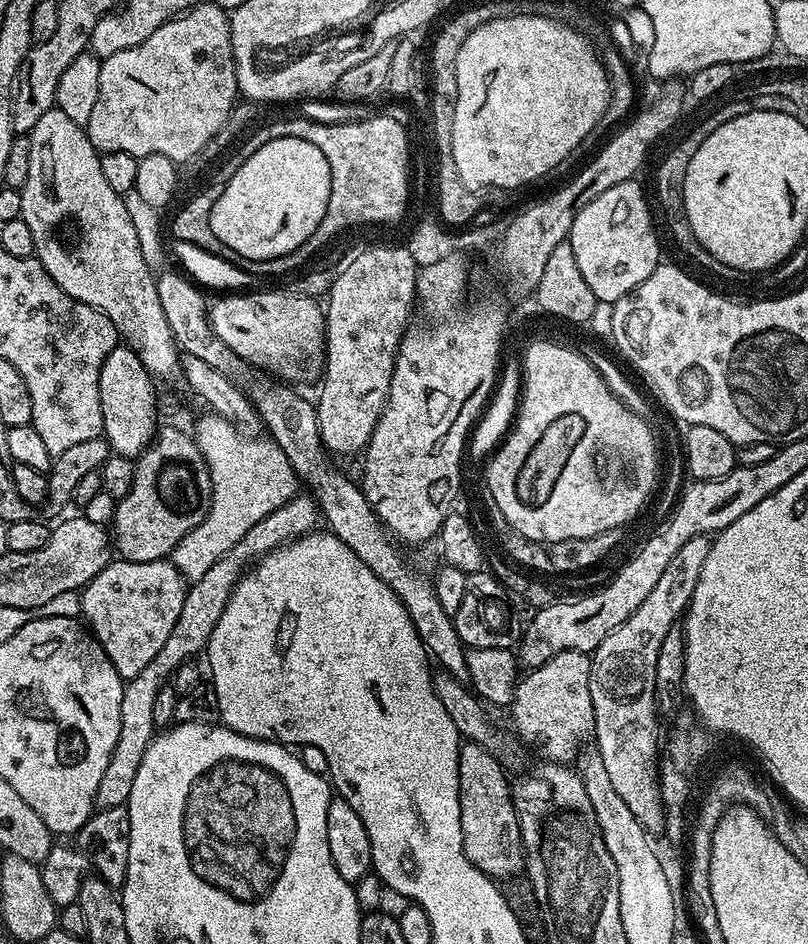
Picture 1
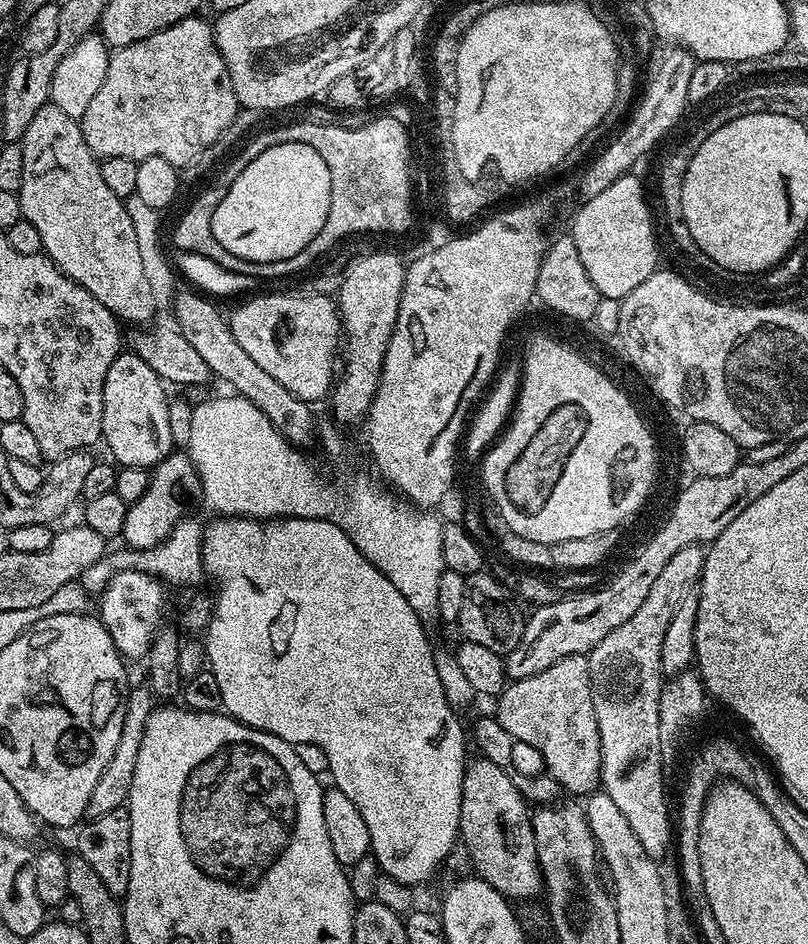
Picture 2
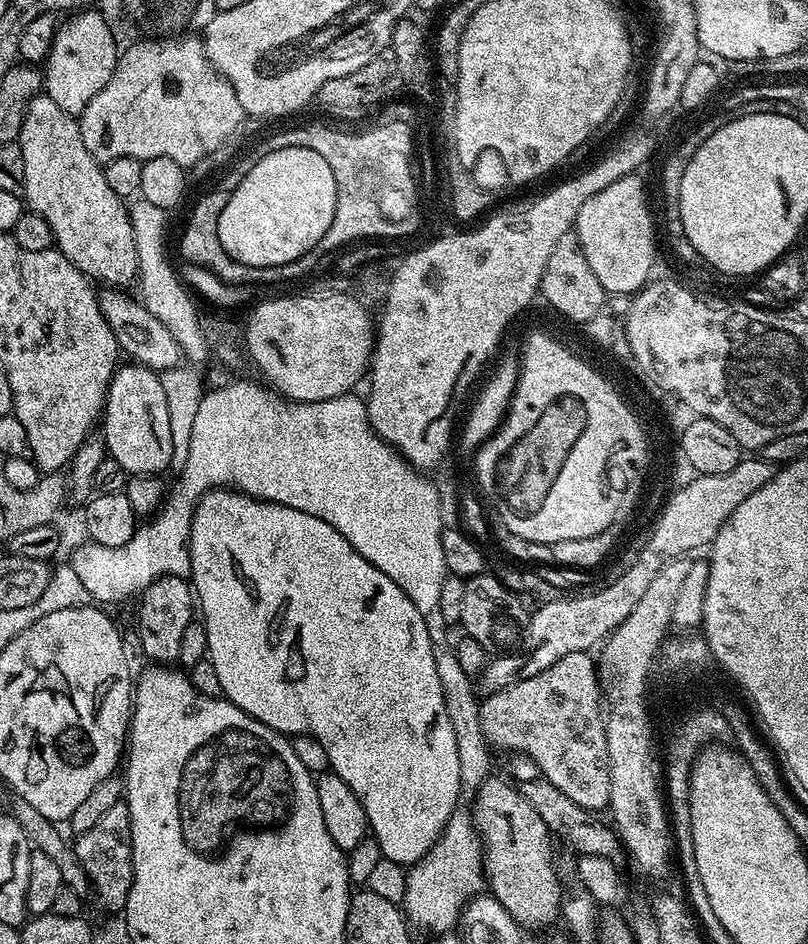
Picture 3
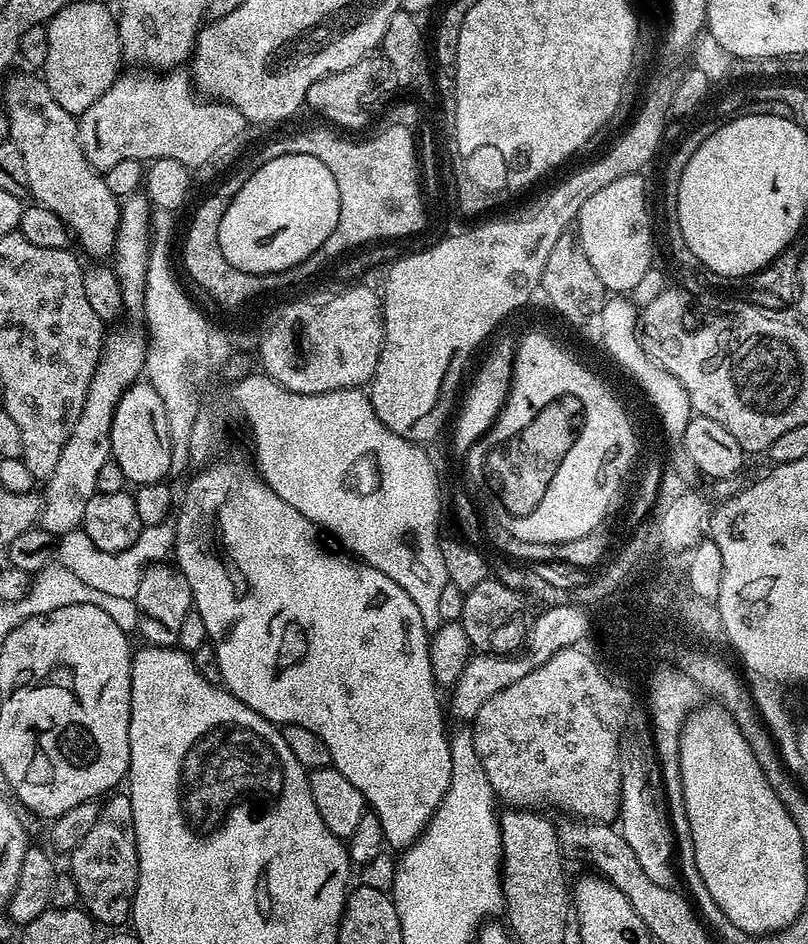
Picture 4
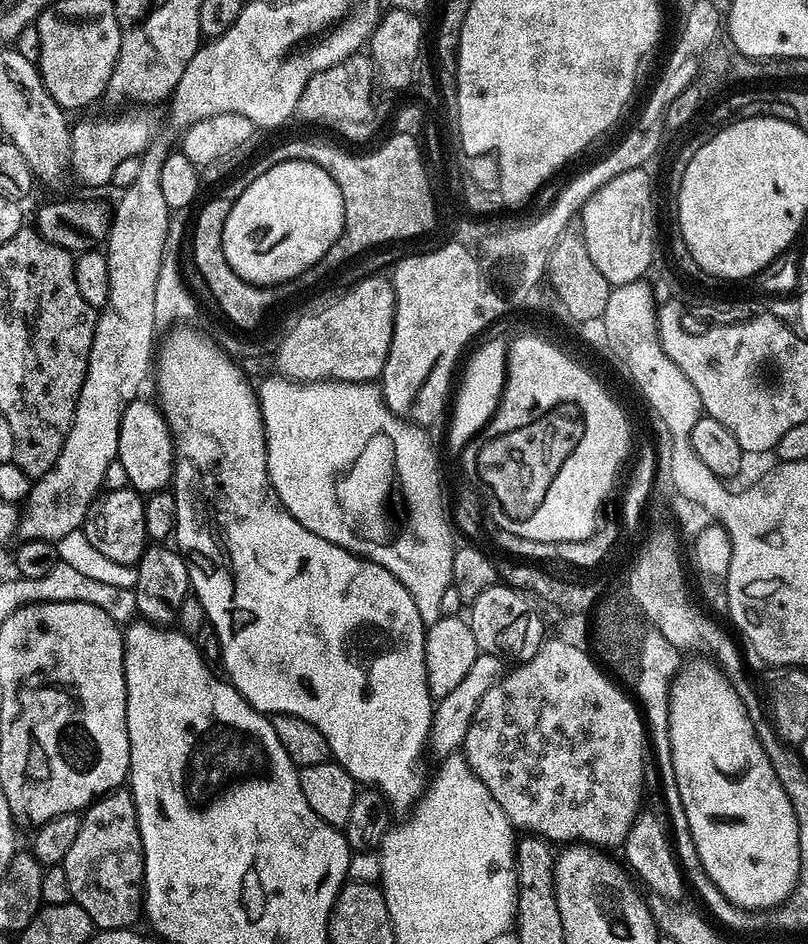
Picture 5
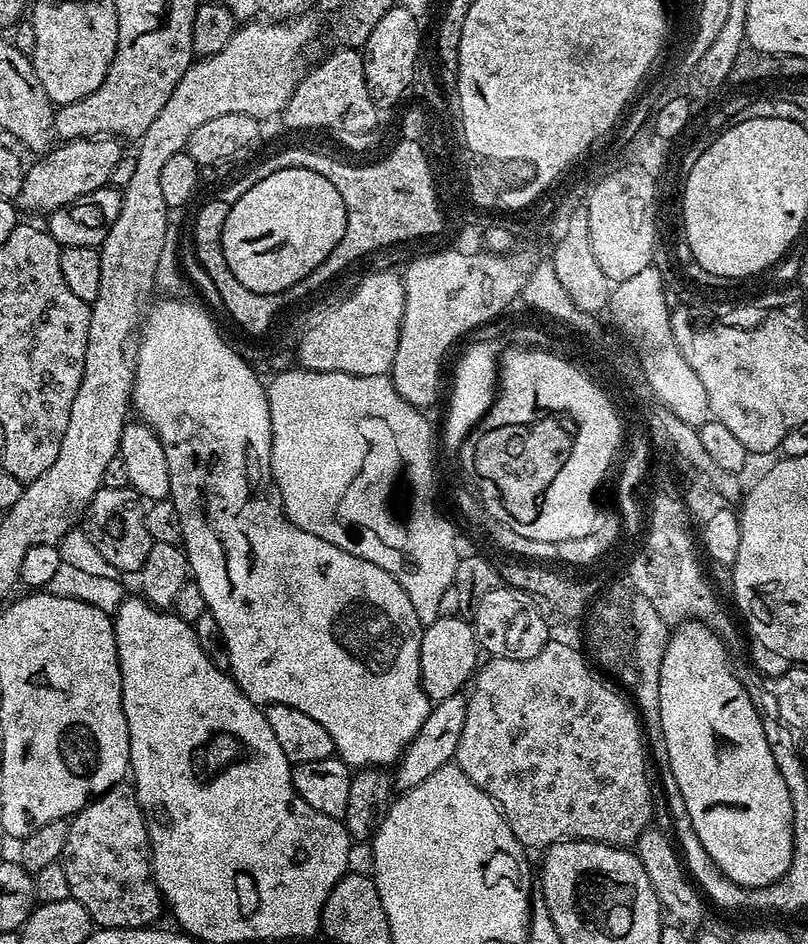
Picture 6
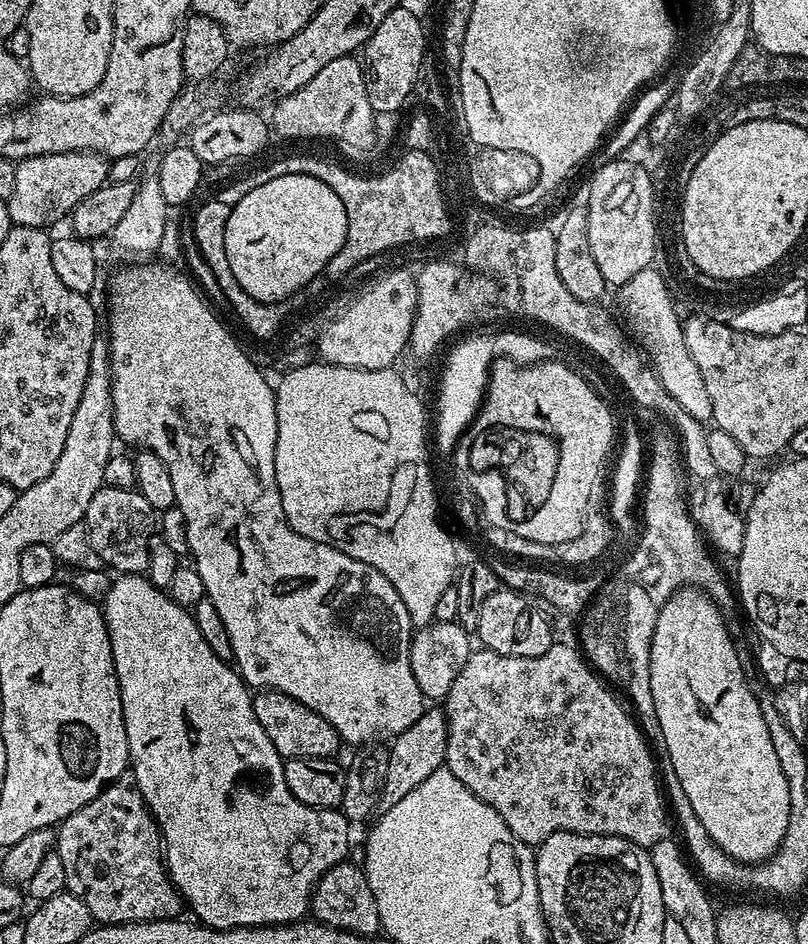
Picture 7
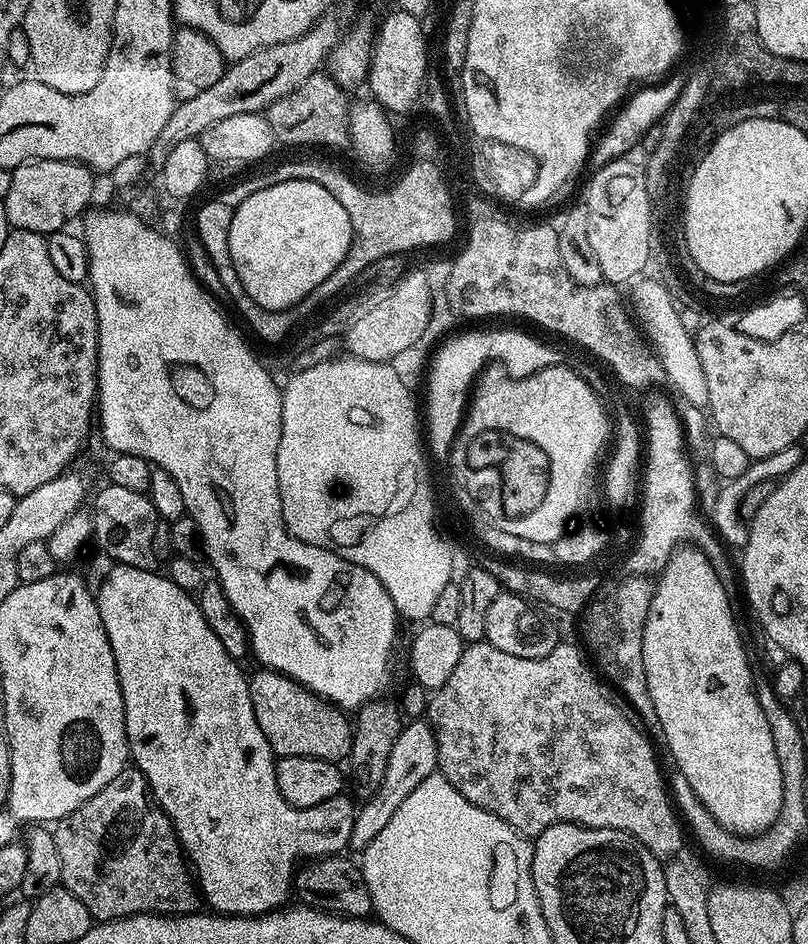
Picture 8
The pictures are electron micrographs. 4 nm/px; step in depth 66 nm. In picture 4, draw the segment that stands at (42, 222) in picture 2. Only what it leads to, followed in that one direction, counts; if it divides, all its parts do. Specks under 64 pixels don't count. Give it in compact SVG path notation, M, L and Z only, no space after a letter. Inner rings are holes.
M24 72L17 76L9 75L3 81L2 110L8 115L11 143L22 150L22 158L26 161L26 178L31 199L54 210L54 214L62 218L75 243L76 240L80 243L81 253L84 251L86 255L92 256L88 258L111 257L116 247L121 201L110 194L103 175L90 166L80 145L77 117L62 110L62 106L54 102L54 94L50 94L39 75Z

